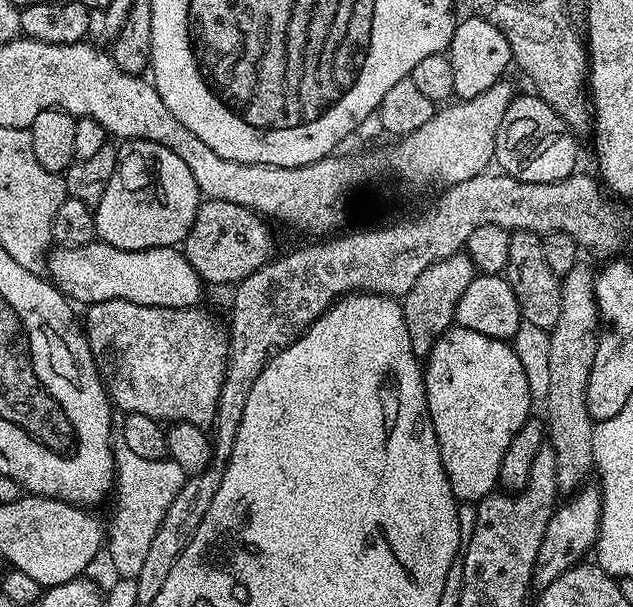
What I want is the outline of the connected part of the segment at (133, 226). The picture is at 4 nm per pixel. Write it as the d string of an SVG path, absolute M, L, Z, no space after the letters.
M142 138L125 140L117 151L115 172L107 184L107 192L103 192L103 200L95 208L93 219L97 225L96 237L102 242L124 250L150 250L160 246L180 247L189 235L191 224L197 215L197 207L201 205L203 195L195 184L195 176L191 176L191 168L175 156L163 144L145 142Z

